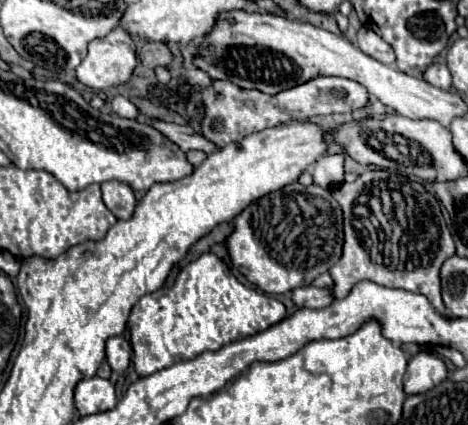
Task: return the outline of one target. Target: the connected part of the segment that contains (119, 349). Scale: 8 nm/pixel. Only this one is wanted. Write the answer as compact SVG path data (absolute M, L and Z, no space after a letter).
M121 335L109 337L107 345L105 345L105 355L107 355L107 363L111 365L113 371L125 371L131 361L131 345Z

